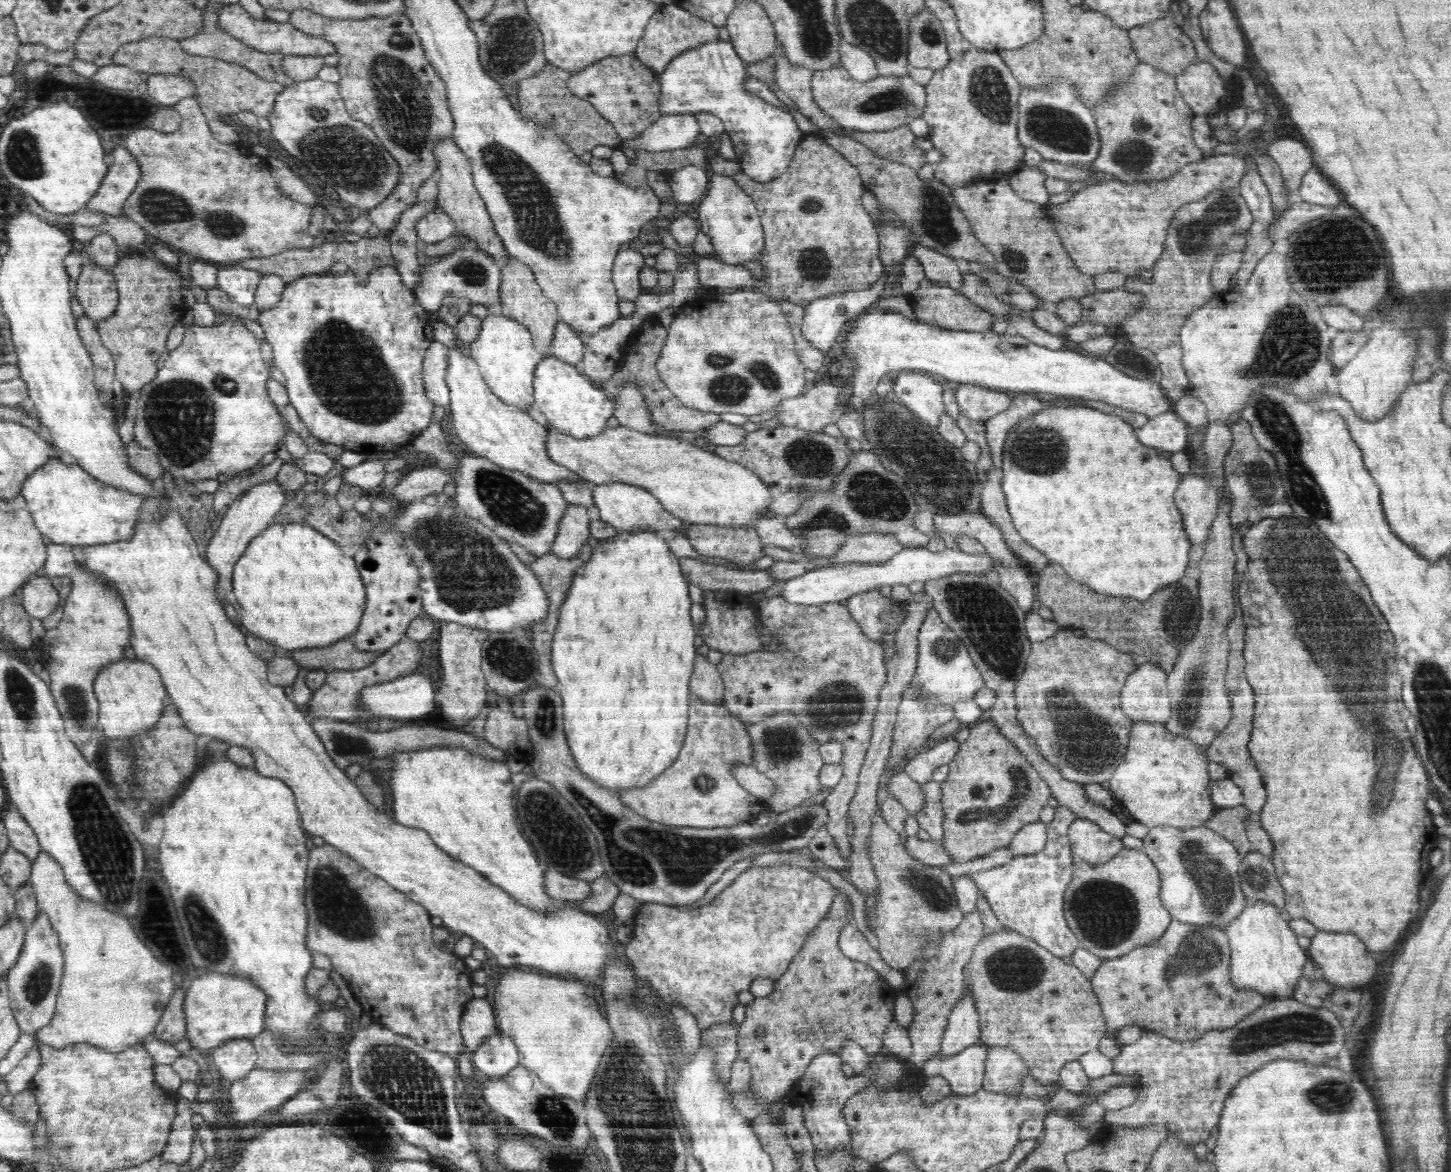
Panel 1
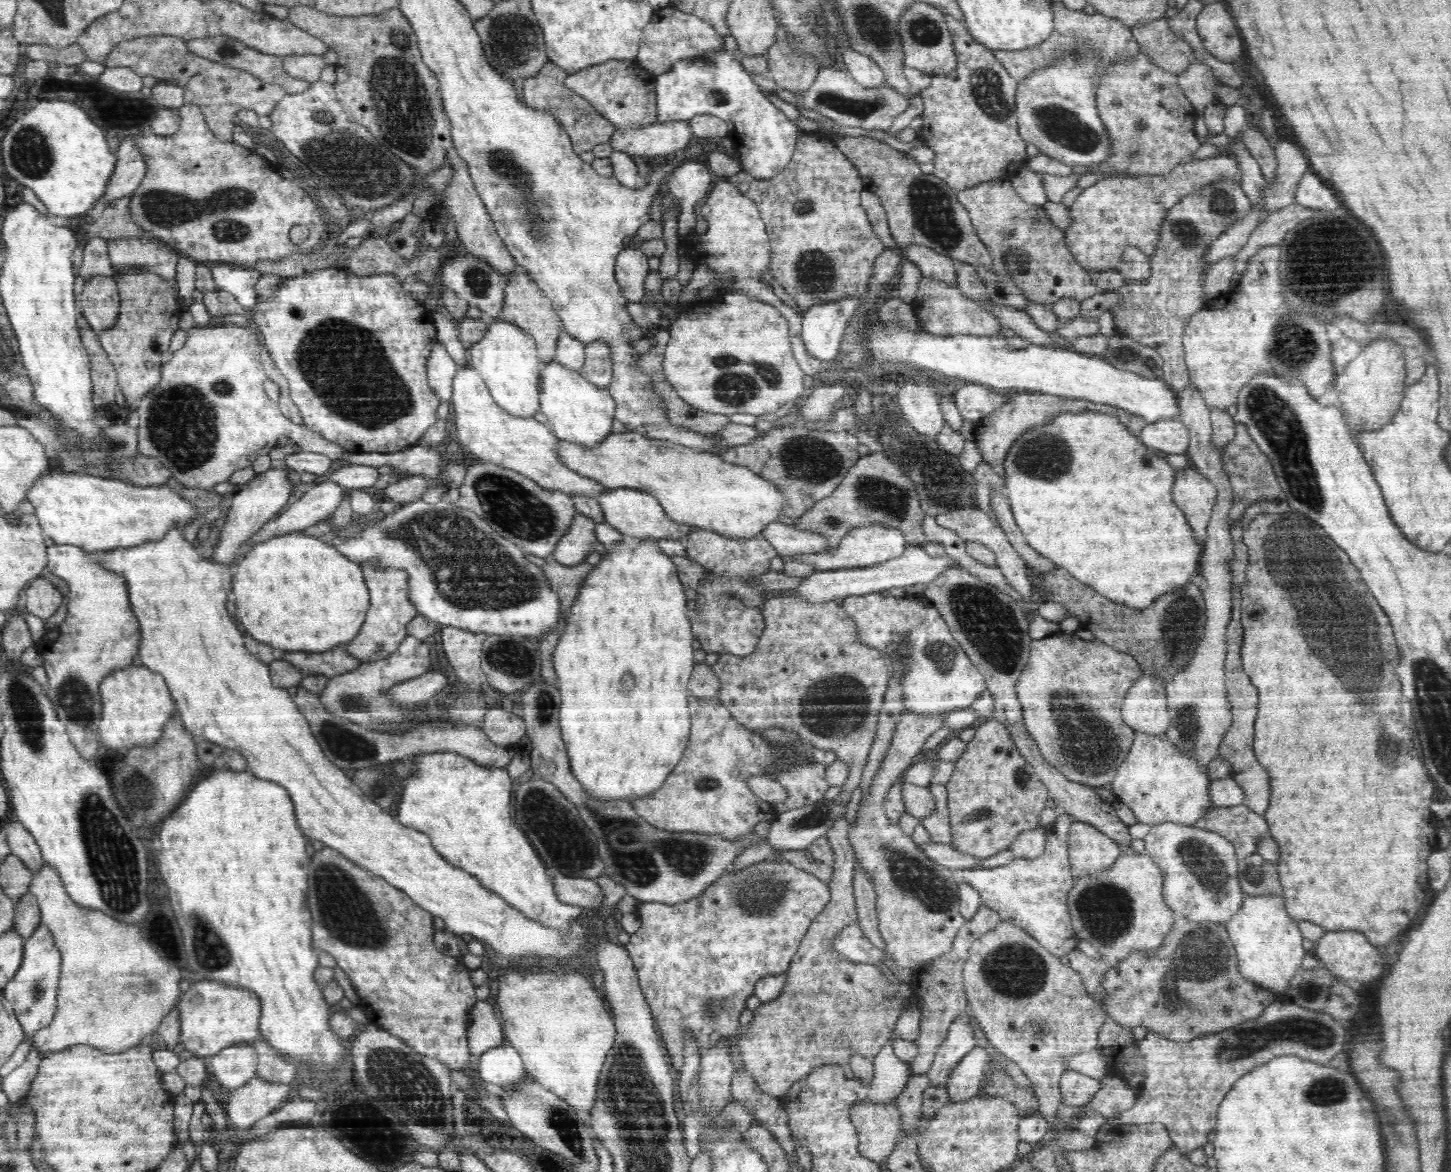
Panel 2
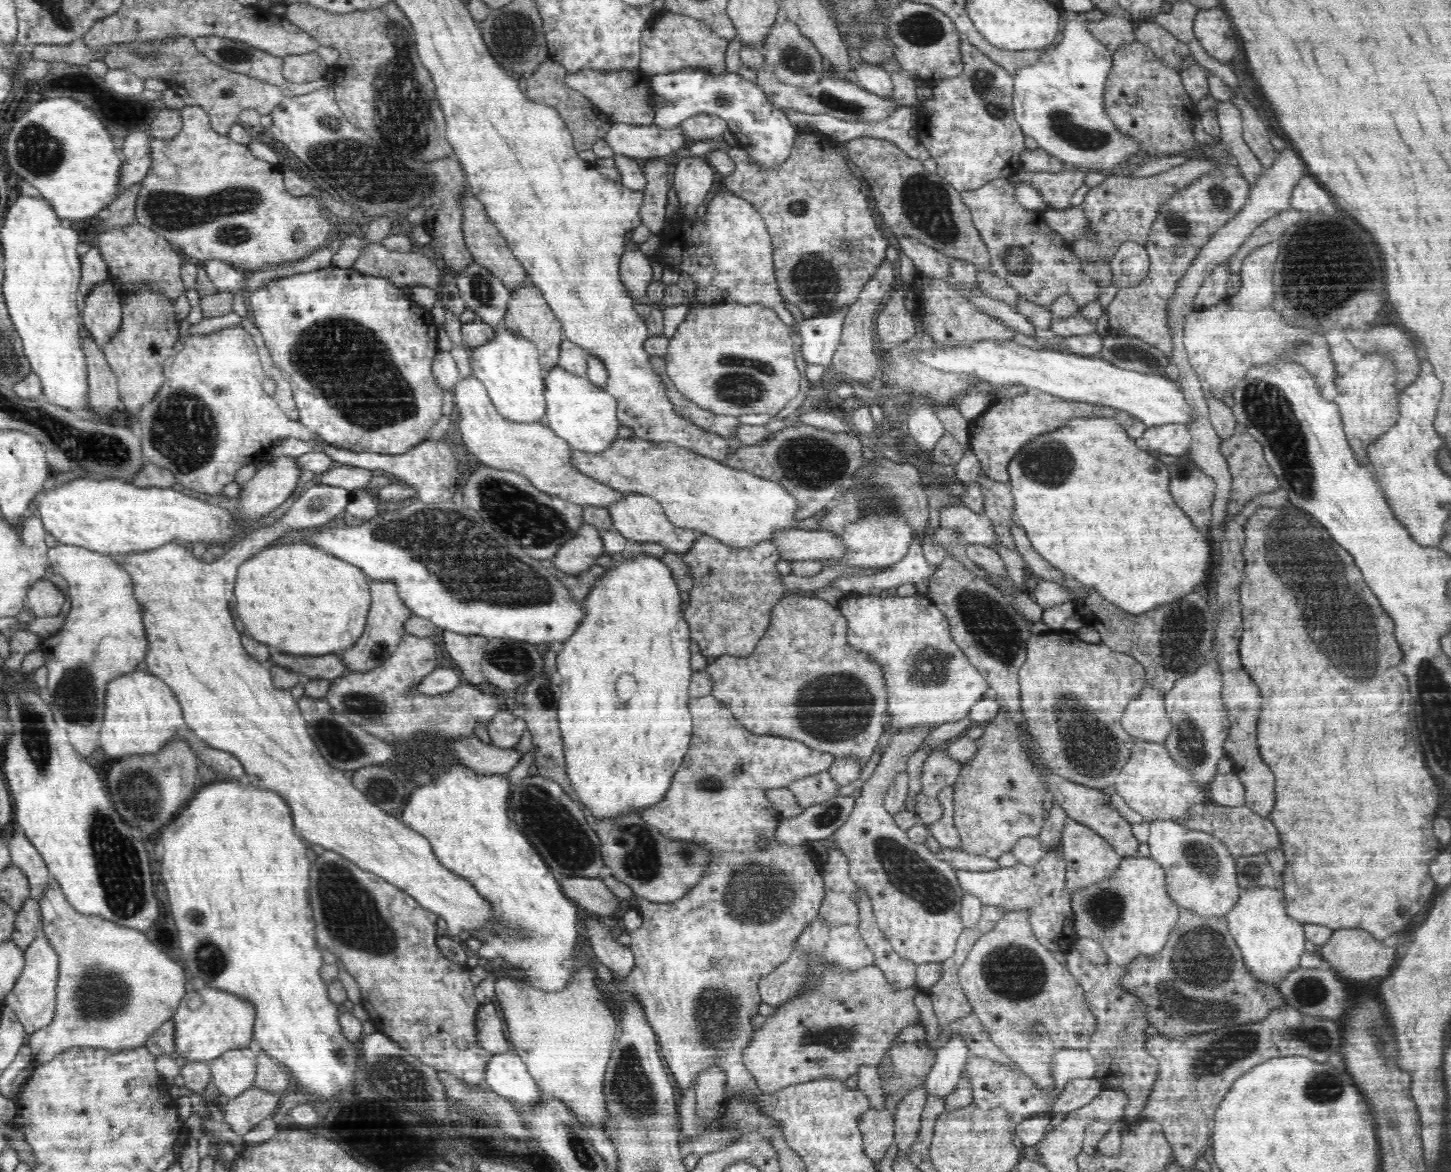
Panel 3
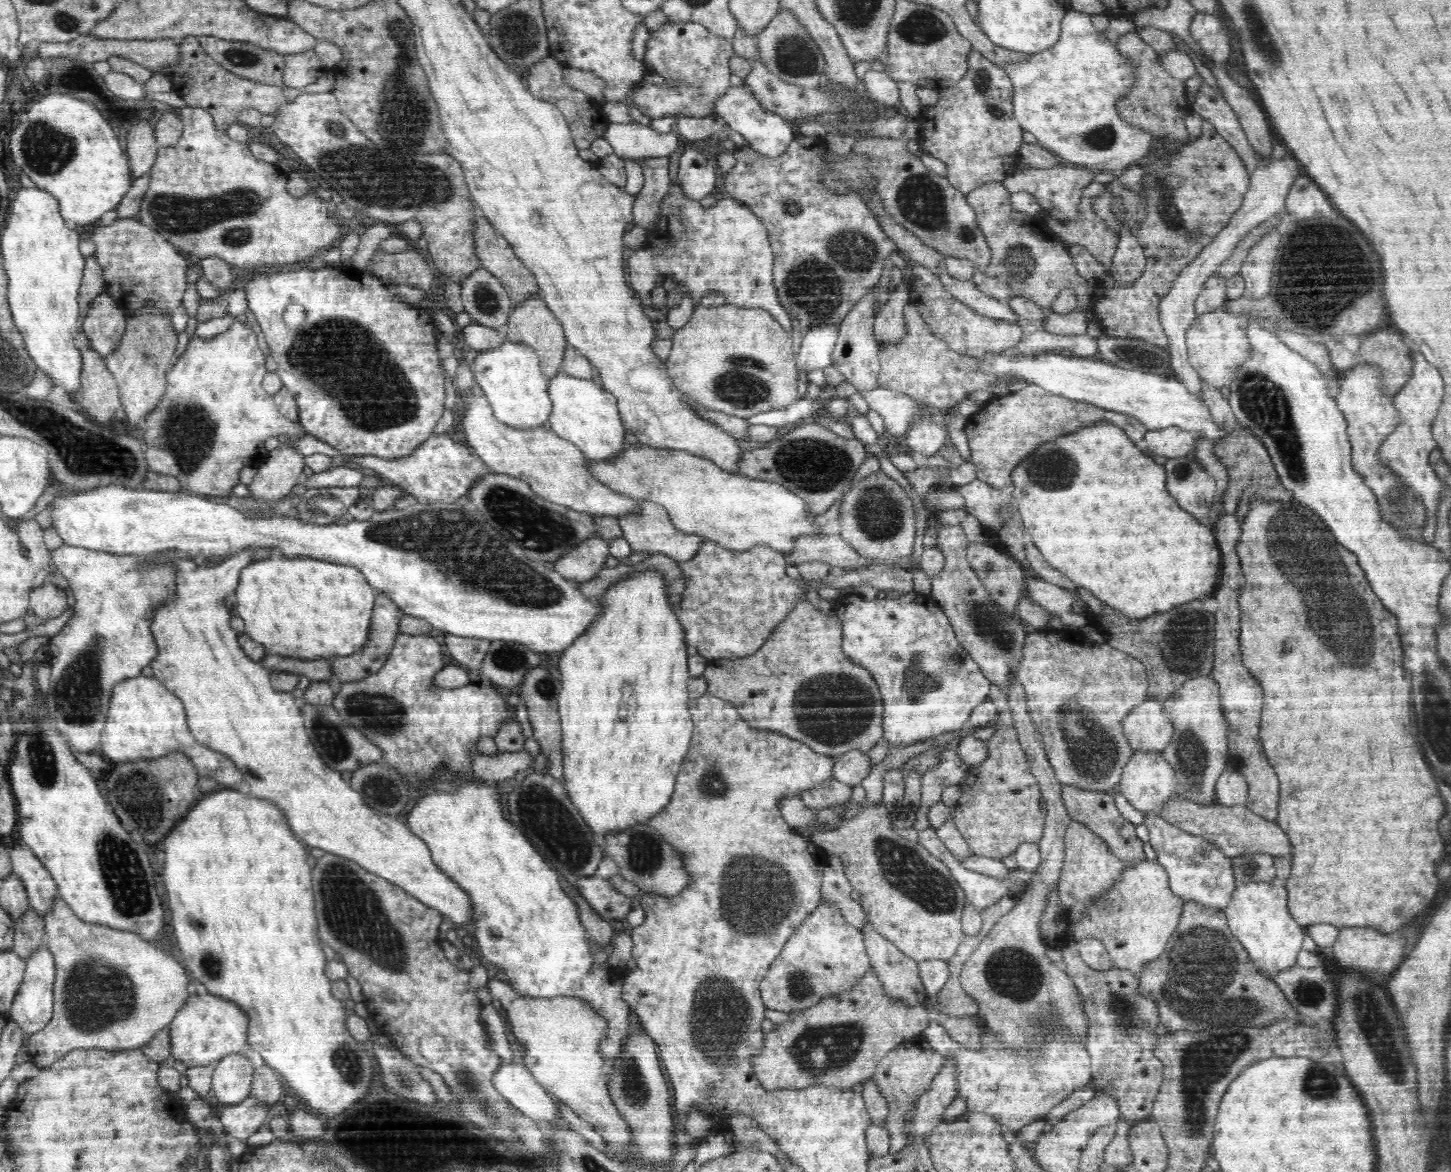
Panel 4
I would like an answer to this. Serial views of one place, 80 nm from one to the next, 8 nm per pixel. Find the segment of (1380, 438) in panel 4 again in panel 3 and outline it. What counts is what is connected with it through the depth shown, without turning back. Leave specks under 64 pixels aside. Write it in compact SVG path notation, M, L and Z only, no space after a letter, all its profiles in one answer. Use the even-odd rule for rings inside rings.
M1361 355L1346 374L1338 375L1335 379L1337 396L1334 399L1339 406L1339 414L1343 421L1343 427L1352 447L1356 461L1368 469L1372 474L1372 481L1380 488L1379 477L1372 468L1371 458L1368 458L1368 445L1376 438L1387 432L1396 424L1399 414L1398 396L1400 390L1397 386L1398 369L1386 356Z

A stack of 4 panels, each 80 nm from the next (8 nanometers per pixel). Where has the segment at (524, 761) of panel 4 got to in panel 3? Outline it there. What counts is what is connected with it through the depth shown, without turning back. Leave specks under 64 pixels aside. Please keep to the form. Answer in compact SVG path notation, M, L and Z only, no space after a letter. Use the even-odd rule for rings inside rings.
M474 733L471 737L464 737L451 746L452 750L459 755L460 762L480 775L502 774L506 775L520 762L521 756L516 749L504 749L495 745L487 744Z

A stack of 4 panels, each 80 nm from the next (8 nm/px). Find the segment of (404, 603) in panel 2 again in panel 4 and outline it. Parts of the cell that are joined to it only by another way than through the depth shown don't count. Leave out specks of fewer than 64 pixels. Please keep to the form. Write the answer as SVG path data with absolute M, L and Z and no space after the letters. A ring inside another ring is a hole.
M377 592L375 598L376 602L372 616L373 632L371 633L370 642L360 652L351 654L348 657L336 657L331 661L330 682L335 687L342 683L363 680L363 678L378 672L378 669L384 666L389 653L392 652L392 646L396 642L396 638L401 634L398 624L400 624L400 618L405 615L404 612L401 612L396 604L389 600L388 596L381 596L380 592Z

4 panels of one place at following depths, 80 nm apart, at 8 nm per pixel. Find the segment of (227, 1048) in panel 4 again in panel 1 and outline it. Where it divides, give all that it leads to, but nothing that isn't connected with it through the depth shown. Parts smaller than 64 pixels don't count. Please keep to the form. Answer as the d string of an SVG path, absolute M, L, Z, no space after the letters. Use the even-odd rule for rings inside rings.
M201 974L192 980L184 998L186 1039L198 1050L218 1048L224 1042L254 1038L264 1031L266 993L244 978L226 974Z

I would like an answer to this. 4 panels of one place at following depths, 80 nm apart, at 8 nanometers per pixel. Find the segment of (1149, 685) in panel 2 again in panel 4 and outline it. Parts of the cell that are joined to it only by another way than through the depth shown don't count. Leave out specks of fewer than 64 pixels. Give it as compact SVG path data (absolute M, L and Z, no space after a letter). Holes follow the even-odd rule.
M1147 696L1140 706L1121 722L1125 740L1132 752L1163 752L1173 737L1173 724L1163 712L1163 705Z

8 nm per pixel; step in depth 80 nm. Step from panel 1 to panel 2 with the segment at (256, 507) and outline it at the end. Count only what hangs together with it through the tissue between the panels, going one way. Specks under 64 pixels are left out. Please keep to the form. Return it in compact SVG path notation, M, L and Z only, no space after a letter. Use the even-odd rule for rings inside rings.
M287 465L282 468L271 467L268 471L258 473L254 479L240 486L238 492L233 495L232 505L225 512L225 521L222 530L219 530L217 544L213 548L210 560L220 563L231 563L235 560L237 551L244 542L252 538L258 530L267 522L270 522L286 503L289 501L291 490L293 488L290 481L290 467Z

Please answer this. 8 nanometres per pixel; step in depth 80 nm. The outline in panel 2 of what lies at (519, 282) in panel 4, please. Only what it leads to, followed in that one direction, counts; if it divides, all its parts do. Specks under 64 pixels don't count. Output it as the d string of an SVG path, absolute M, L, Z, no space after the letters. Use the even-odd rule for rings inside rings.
M456 151L449 153L447 163L454 165L456 172L454 172L454 178L452 178L448 190L444 192L444 207L454 217L459 235L458 241L462 246L462 251L486 261L492 268L496 269L496 272L504 276L506 281L510 280L512 274L516 272L516 268L519 268L519 266L511 255L511 251L507 249L500 235L497 233L484 201L478 196L472 179L469 176L468 164L465 164L459 158Z

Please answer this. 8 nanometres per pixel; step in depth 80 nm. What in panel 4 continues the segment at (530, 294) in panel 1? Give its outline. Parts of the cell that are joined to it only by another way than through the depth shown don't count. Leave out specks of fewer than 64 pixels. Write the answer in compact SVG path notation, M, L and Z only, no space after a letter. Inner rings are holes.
M542 297L536 298L536 300L526 300L518 308L512 308L507 325L508 340L512 341L512 344L526 345L529 349L534 350L537 353L540 369L545 377L552 379L556 376L556 373L562 370L564 352L566 352L568 342L563 326L554 316L554 313L545 305Z

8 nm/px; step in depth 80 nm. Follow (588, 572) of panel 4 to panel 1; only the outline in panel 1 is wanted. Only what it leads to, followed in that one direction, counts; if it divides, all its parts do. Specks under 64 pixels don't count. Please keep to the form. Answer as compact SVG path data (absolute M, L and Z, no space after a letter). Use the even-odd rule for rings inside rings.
M567 504L566 513L559 522L559 530L555 541L552 543L551 552L564 560L577 557L582 545L587 544L590 536L590 516L586 507Z

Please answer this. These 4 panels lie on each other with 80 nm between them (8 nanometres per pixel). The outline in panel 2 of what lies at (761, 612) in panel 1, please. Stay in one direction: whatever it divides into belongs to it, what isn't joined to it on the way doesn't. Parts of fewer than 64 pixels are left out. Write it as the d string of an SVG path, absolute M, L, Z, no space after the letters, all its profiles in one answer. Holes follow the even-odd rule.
M798 596L772 597L766 600L762 613L765 628L756 650L743 657L721 654L718 662L711 666L720 681L717 698L741 725L754 732L781 728L793 732L814 748L836 753L837 760L847 764L849 775L835 802L846 804L858 788L878 732L882 700L891 677L889 659L876 649L860 644L852 617L835 601L811 602ZM838 817L828 830L835 864L833 877L827 883L830 898L816 917L787 970L792 970L792 986L788 994L779 994L774 1001L763 1002L754 1011L753 1020L739 1042L741 1060L752 1075L756 1086L771 1097L779 1097L792 1088L795 1082L812 1074L820 1066L835 1064L845 1068L852 1056L872 1061L896 1026L906 998L914 997L911 983L890 981L881 968L868 964L852 965L840 962L836 954L828 954L824 938L836 934L845 926L858 921L855 906L854 853L846 839L849 824L846 817Z

